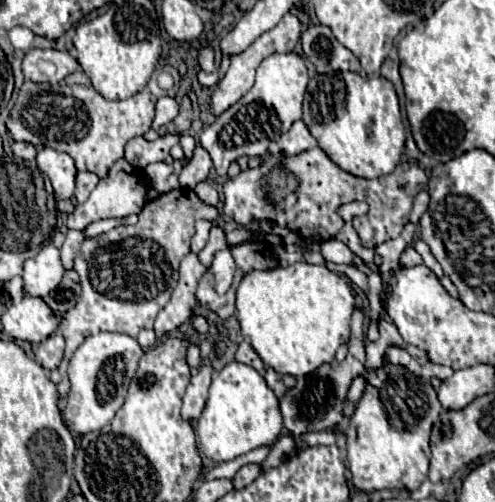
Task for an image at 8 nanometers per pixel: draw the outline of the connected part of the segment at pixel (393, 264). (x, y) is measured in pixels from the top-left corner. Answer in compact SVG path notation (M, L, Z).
M406 224L400 236L388 240L374 248L374 252L382 258L380 272L393 271L400 266L399 259L406 246L412 244L414 240L414 224Z

